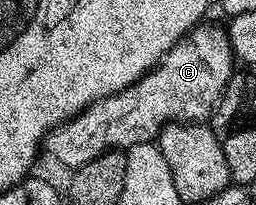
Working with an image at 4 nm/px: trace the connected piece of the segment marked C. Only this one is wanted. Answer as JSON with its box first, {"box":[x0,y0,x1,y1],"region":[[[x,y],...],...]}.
{"box":[44,25,236,169],"region":[[[199,25],[190,34],[182,36],[172,50],[158,60],[158,65],[145,77],[136,80],[131,87],[126,87],[120,93],[104,97],[87,107],[78,115],[74,115],[67,123],[54,128],[44,140],[44,151],[58,163],[63,163],[69,169],[77,169],[88,165],[96,157],[106,151],[129,149],[141,143],[152,143],[168,123],[196,123],[206,121],[214,114],[214,108],[222,99],[230,78],[236,74],[234,50],[230,44],[227,28],[206,27]]]}

